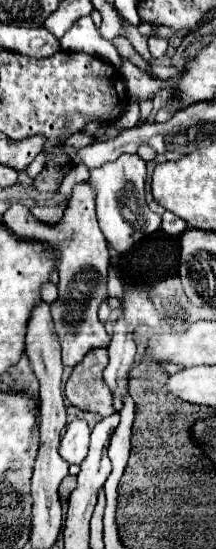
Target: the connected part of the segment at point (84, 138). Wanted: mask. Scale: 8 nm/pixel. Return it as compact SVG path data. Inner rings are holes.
M75 134L71 138L67 138L65 146L73 146L73 148L83 148L83 146L89 146L95 138L89 136L89 134Z

